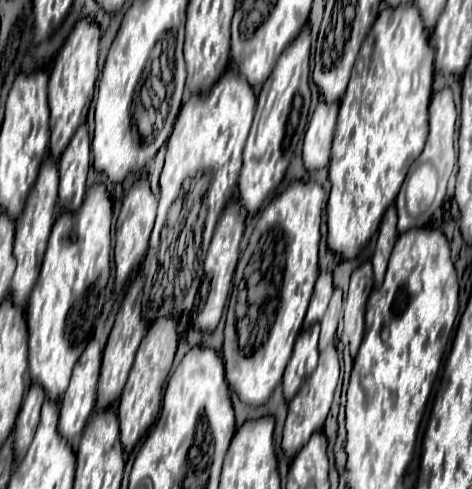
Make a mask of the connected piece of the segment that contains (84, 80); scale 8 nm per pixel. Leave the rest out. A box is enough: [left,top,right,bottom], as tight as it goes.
[48,20,100,162]

